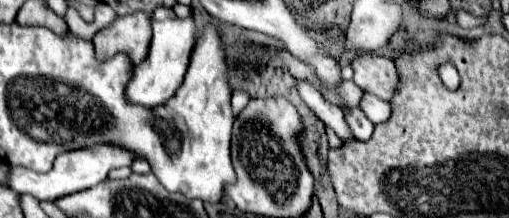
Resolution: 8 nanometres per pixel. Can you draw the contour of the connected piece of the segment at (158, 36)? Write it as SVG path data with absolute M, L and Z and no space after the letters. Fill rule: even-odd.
M193 17L153 21L153 39L151 39L149 55L143 63L135 67L135 75L125 89L127 101L143 107L157 107L167 99L171 99L179 89L179 85L183 83L195 43L197 43L197 27Z

